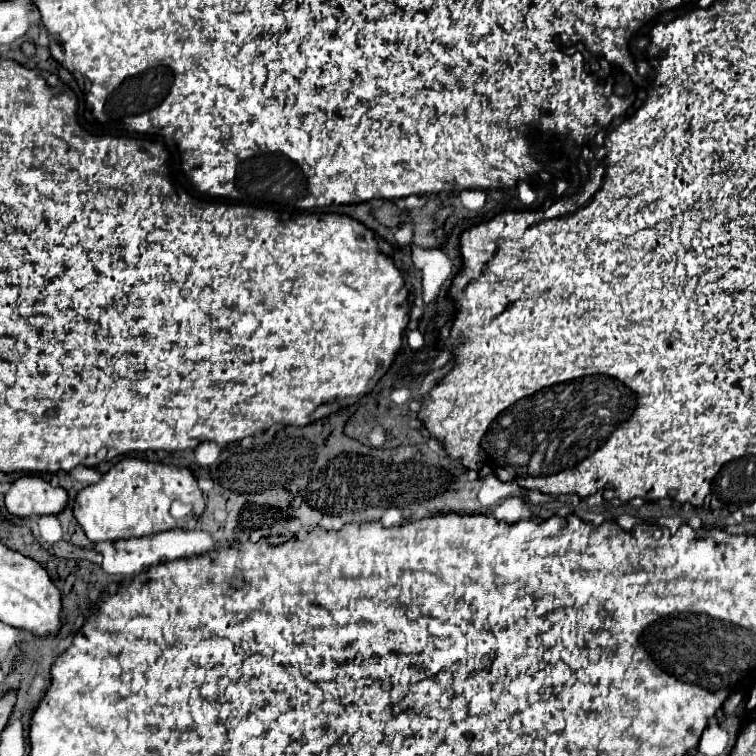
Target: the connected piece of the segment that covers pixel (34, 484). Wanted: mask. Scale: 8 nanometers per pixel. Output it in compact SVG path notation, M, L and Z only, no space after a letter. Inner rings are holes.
M38 476L18 478L6 492L6 508L14 516L44 516L64 510L68 494L64 488L52 488Z

